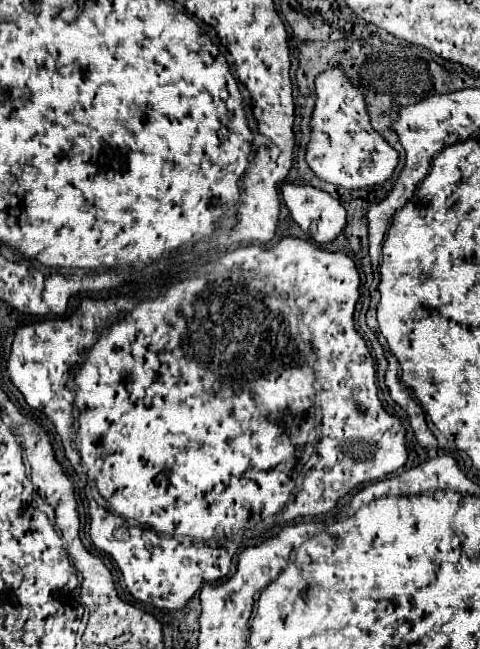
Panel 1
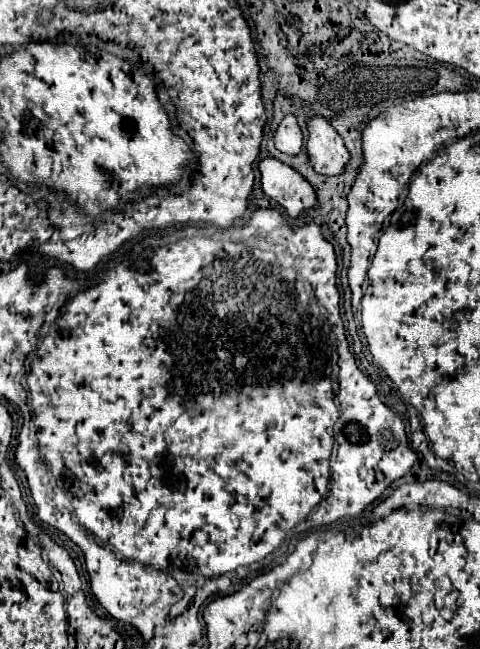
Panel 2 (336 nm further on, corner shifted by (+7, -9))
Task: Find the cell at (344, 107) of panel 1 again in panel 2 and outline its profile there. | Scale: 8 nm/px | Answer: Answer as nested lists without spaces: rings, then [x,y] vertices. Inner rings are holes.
[[[320,114],[306,118],[306,126],[306,152],[312,168],[324,176],[344,174],[350,154],[344,146],[344,140],[340,140],[340,134],[336,134],[336,130],[332,130],[332,124]]]

